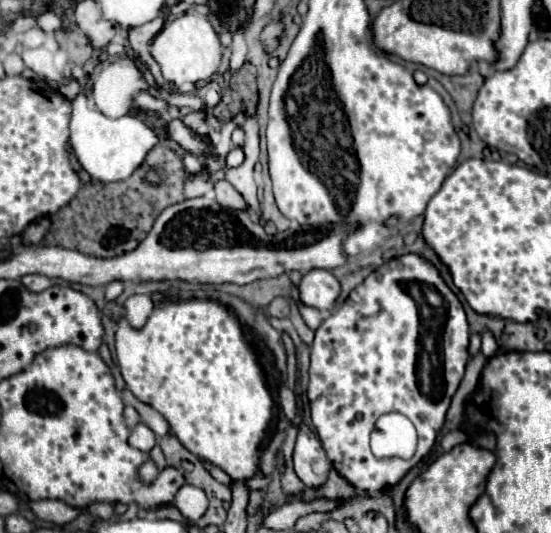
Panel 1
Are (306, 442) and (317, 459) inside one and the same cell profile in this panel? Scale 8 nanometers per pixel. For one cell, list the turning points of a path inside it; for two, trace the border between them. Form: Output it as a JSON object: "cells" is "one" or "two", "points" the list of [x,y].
{"cells":"one","points":[[310,451]]}

